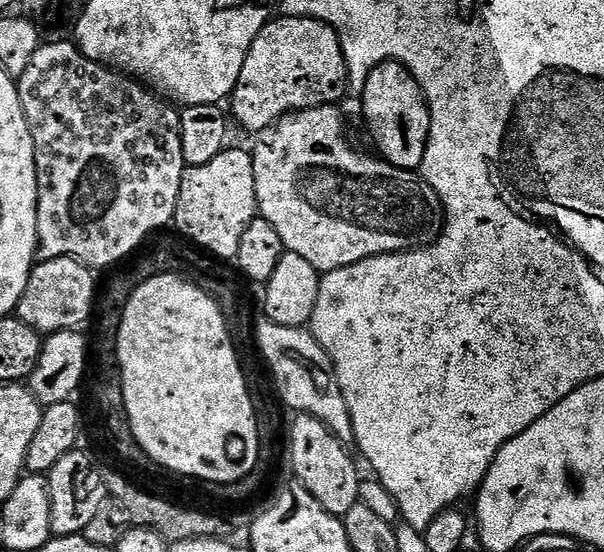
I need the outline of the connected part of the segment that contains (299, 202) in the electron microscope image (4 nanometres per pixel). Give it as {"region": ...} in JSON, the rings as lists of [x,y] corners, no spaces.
{"region":[[[333,104],[285,114],[271,130],[257,137],[260,139],[256,147],[250,150],[259,217],[274,224],[287,253],[302,256],[302,260],[314,264],[321,275],[379,254],[397,254],[399,250],[429,246],[444,233],[444,205],[438,192],[430,188],[417,171],[394,168],[379,156],[371,158],[355,150],[340,109]]]}

